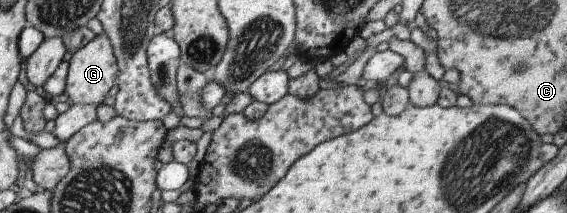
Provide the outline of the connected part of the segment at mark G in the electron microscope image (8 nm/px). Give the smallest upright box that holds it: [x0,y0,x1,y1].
[64,33,119,104]

